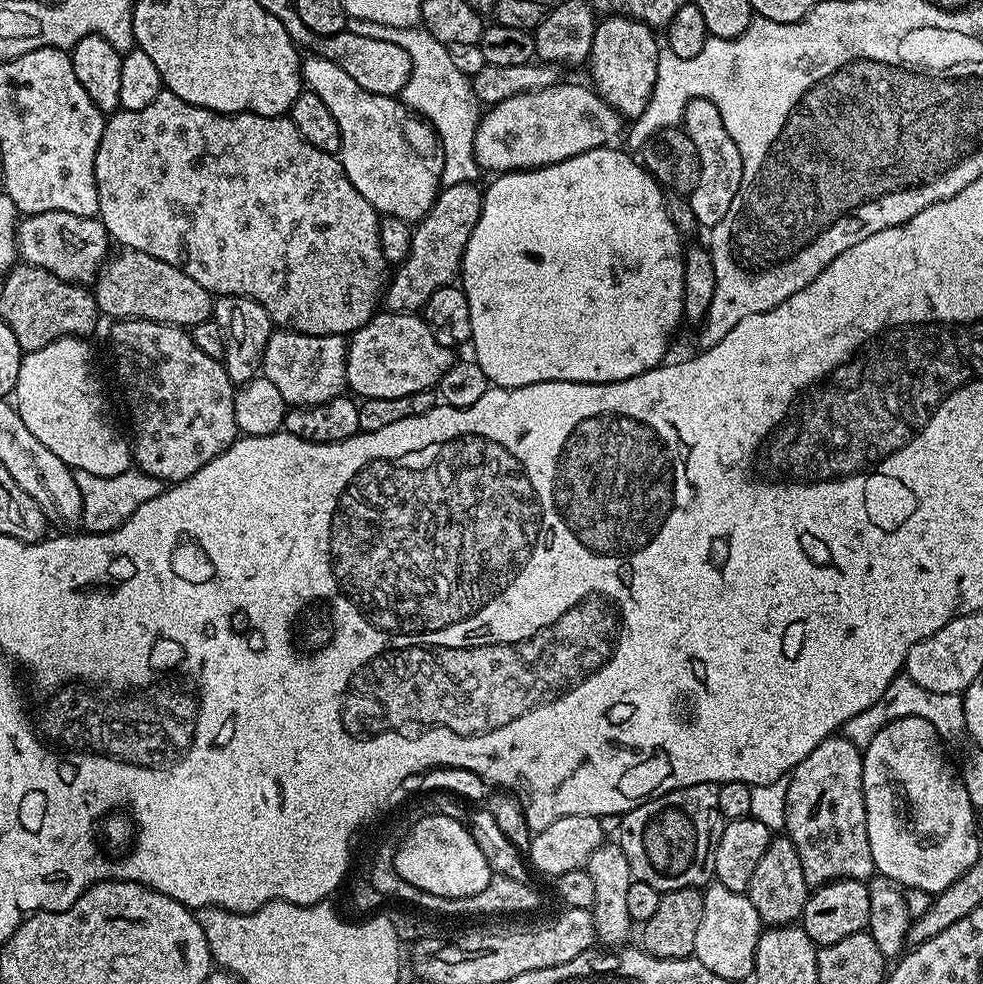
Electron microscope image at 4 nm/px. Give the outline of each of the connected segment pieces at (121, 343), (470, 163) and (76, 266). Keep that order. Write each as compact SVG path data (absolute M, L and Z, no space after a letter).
M118 320L111 326L112 360L116 363L116 376L128 399L128 416L132 419L130 443L135 467L161 482L190 478L238 438L234 416L236 388L231 378L221 361L210 358L210 354L194 346L189 329L153 320Z
M352 20L350 28L368 38L384 39L394 42L409 52L412 69L409 80L402 91L402 103L408 111L423 118L431 124L436 133L440 149L444 151L444 165L440 175L443 187L470 184L479 181L482 169L476 160L474 140L480 126L482 105L476 92L472 89L472 80L454 66L448 53L448 45L443 44L434 34L430 34L423 26L414 28L395 28L382 26L378 22Z
M43 212L24 216L16 226L16 251L19 259L42 270L50 270L71 284L91 285L109 259L110 237L106 226L96 216L65 212Z

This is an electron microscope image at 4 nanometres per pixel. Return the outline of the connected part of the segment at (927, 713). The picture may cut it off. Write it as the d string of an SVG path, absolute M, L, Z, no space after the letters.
M901 674L893 678L890 686L886 686L882 698L878 698L878 702L874 702L874 706L862 710L862 714L854 714L854 718L850 718L850 722L844 724L842 735L850 742L854 742L854 746L863 750L870 746L870 742L874 742L878 730L882 730L890 722L911 716L926 718L926 722L930 722L930 726L934 726L936 733L945 742L956 740L960 735L963 737L966 732L963 695L934 694L934 690L922 690L922 686L918 686L918 682L914 682L906 674Z

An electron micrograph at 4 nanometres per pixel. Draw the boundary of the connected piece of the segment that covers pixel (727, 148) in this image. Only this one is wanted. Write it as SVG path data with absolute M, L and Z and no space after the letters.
M689 100L684 107L682 127L690 142L694 142L700 159L698 186L694 186L686 198L686 204L704 230L711 230L718 222L722 222L722 218L726 218L730 202L734 202L742 186L742 154L738 154L738 146L734 138L730 138L730 130L726 130L726 122L722 122L722 114L718 114L718 106L714 106L714 102Z

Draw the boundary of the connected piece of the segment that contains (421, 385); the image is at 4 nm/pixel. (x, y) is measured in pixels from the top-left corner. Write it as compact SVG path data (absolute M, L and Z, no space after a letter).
M381 311L373 316L370 322L366 322L366 326L351 333L347 345L347 387L353 388L351 391L357 397L366 400L370 398L402 398L406 394L435 389L439 385L442 374L446 374L446 370L450 370L450 366L454 362L453 349L442 346L438 342L438 338L434 338L434 334L427 322L424 321L423 315L410 312Z

